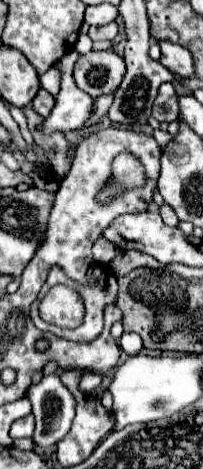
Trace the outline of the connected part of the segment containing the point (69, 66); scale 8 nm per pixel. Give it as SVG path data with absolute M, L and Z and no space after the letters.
M73 49L57 62L57 66L63 70L61 92L55 98L55 106L53 106L51 114L41 124L41 132L43 134L79 130L93 116L95 98L91 98L89 94L79 90L75 80L73 80L73 76L71 76L71 70L73 70L73 66L79 56L77 51Z

